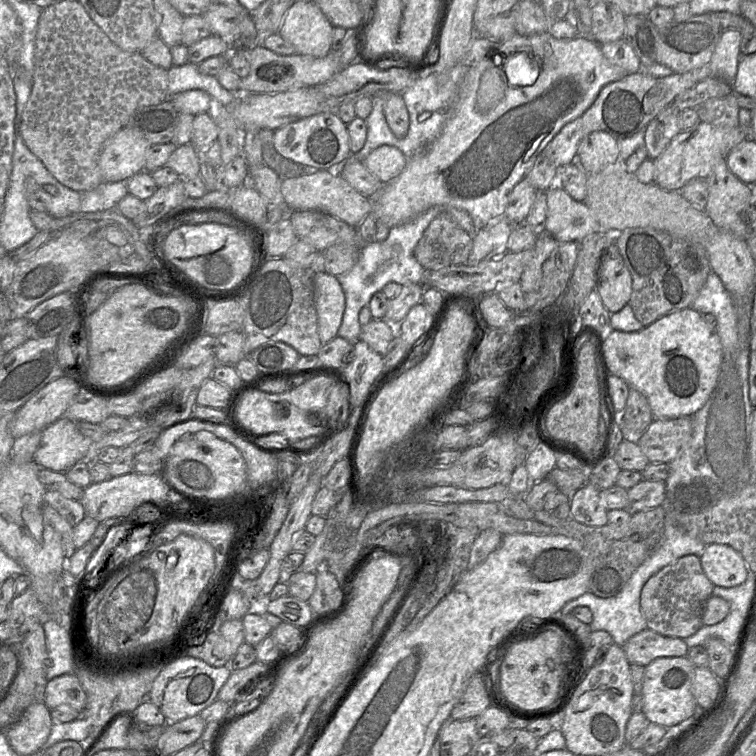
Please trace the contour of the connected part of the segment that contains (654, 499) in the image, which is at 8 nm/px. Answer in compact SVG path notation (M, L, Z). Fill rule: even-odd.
M642 479L627 490L629 504L625 508L631 514L662 505L665 501L665 482Z

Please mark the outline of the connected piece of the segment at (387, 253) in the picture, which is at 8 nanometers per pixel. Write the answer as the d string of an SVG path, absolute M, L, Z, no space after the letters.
M433 206L415 219L390 228L386 240L365 245L360 250L356 264L349 271L336 276L345 296L345 311L342 324L338 329L338 337L346 339L353 345L360 340L359 313L369 305L372 296L382 291L386 284L394 282L404 286L410 283L421 283L429 286L425 279L426 269L417 261L414 250L424 231L437 216L453 218L460 228L472 236L479 229L471 216L464 210L449 206Z

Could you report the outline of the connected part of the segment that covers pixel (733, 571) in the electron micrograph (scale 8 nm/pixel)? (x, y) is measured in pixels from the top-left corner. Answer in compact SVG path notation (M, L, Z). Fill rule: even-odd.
M726 544L706 545L700 562L706 577L716 586L734 587L749 577L747 565L741 554Z

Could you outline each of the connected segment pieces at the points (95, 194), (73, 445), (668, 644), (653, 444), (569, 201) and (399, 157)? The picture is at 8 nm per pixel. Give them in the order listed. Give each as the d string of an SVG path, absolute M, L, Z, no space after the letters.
M126 181L102 182L95 189L82 193L79 212L97 212L116 207L127 194Z
M64 415L42 430L33 461L49 470L66 473L84 459L92 442L79 431L76 421Z
M649 628L630 637L622 648L630 664L644 667L656 658L686 656L689 649L683 639L663 636Z
M692 417L653 419L637 444L649 462L669 463L682 452L692 433Z
M549 188L546 203L545 232L558 243L580 243L601 231L590 208L584 202L573 199L563 188Z
M381 145L373 149L364 159L367 170L382 184L395 179L406 167L408 159L396 147Z

